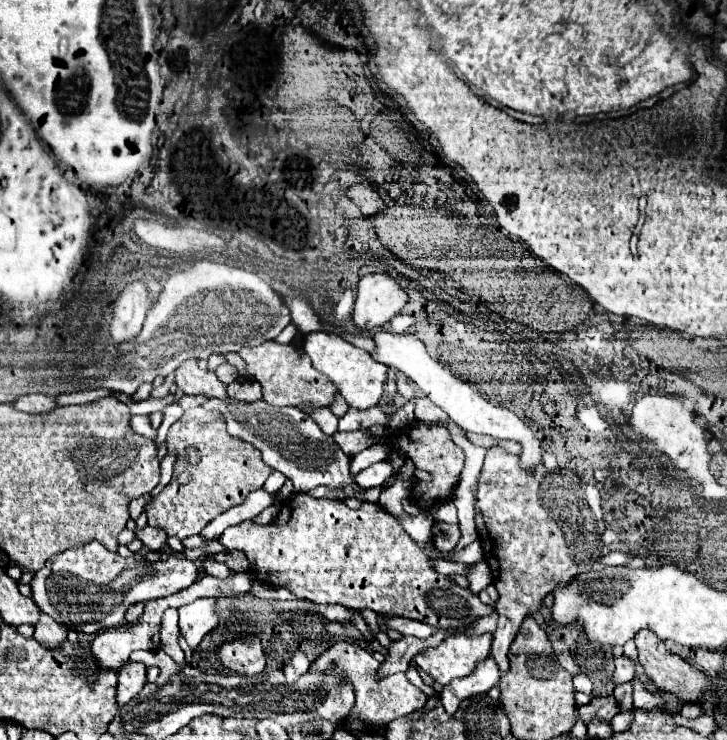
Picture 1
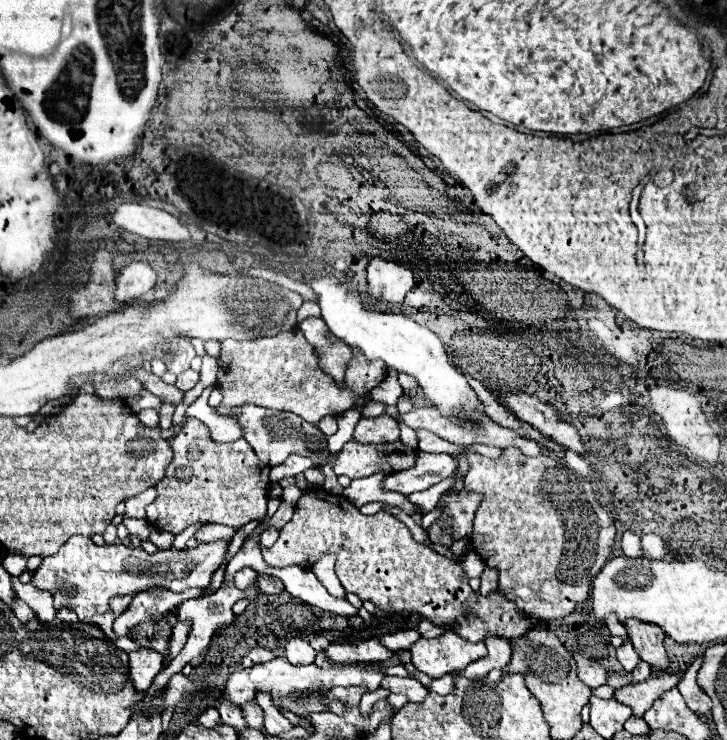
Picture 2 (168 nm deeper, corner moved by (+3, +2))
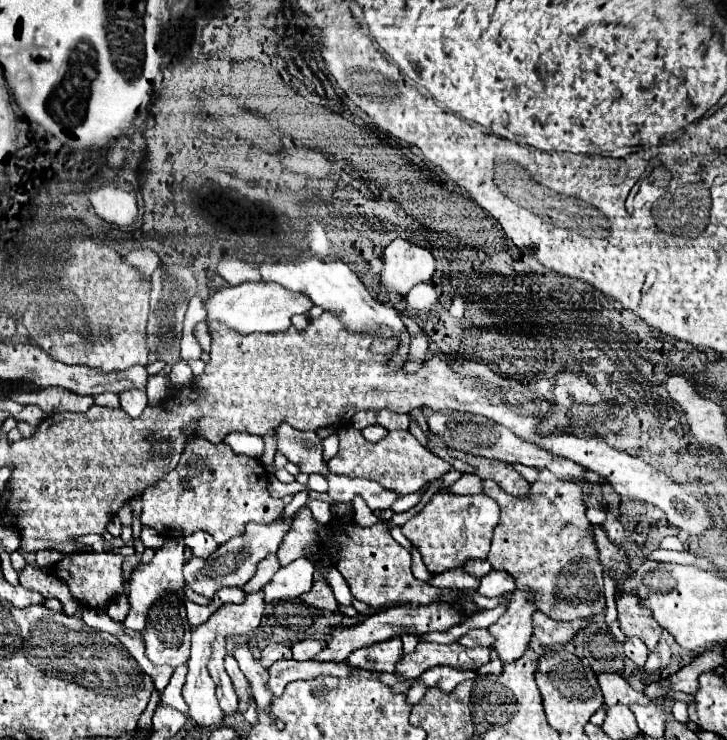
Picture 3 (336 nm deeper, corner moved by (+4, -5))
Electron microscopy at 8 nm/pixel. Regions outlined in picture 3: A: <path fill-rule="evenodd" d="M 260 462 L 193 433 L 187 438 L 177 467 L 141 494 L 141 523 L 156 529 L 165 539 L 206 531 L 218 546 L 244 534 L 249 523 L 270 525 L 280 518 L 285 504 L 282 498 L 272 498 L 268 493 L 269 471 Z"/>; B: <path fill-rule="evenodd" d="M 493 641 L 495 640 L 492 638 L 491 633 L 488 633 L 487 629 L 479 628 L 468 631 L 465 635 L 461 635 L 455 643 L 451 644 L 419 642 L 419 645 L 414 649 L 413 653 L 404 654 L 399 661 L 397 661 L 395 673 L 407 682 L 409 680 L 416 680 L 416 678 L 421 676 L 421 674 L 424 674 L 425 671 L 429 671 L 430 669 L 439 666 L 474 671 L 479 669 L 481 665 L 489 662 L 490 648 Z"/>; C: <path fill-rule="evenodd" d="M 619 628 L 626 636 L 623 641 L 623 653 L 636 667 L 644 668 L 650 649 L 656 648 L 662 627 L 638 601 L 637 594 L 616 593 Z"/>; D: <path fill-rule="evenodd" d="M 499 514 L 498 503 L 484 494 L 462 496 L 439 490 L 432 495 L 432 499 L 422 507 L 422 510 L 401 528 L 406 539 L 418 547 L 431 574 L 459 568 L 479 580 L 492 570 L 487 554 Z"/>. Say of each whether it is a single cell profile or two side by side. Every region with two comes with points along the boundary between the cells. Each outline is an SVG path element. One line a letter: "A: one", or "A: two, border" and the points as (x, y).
A: one
B: two, border (455, 643), (457, 642), (468, 647), (485, 645), (489, 648)
C: two, border (627, 638), (636, 636), (649, 649)
D: two, border (486, 559), (466, 558), (459, 568)

